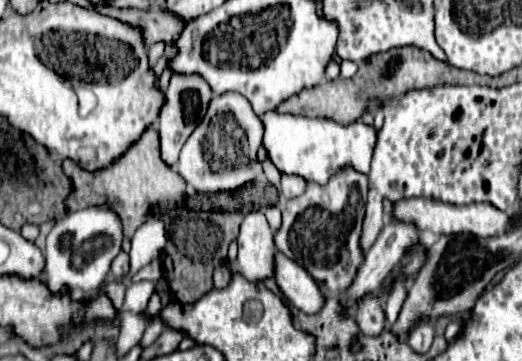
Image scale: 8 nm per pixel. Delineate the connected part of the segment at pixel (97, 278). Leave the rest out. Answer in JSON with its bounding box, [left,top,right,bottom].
[44,206,122,294]

